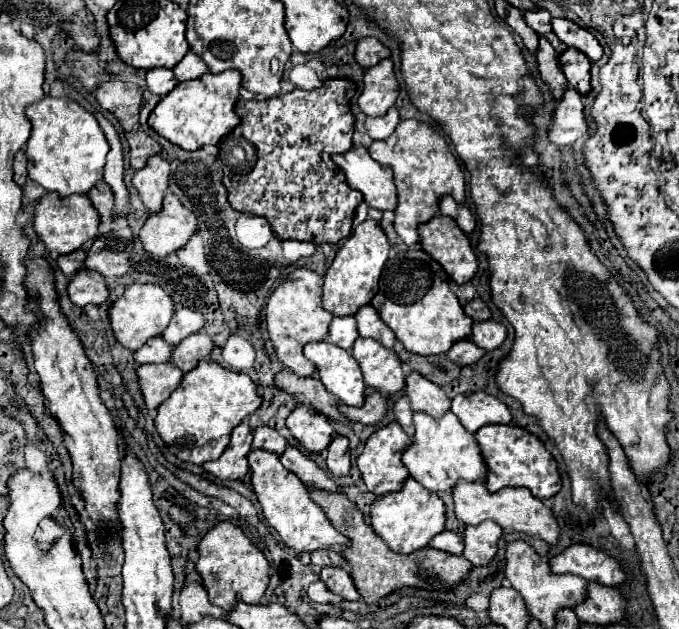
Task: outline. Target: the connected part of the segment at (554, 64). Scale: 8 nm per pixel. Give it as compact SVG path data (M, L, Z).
M540 38L538 42L538 50L536 50L536 66L540 72L540 78L550 86L552 96L558 100L564 94L564 88L568 88L568 80L560 70L558 64L558 54L552 48L552 44L548 44L548 40Z

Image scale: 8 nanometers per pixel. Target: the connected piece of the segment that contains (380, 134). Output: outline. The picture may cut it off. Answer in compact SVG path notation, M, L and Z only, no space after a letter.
M392 106L384 116L380 118L368 118L366 120L366 128L368 128L368 134L372 140L384 140L386 136L392 134L392 130L396 130L400 122L400 116L398 116L398 108Z

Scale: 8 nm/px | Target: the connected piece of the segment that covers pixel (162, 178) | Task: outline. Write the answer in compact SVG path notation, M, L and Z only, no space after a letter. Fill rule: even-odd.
M150 156L148 164L134 174L132 184L150 212L162 210L162 200L168 190L168 178L170 164L162 156Z

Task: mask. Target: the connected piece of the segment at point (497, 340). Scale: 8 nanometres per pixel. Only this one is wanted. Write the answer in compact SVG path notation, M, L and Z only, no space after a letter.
M494 320L476 322L472 326L472 340L476 344L480 344L480 348L484 348L484 350L496 350L498 346L502 346L506 336L508 336L506 326L502 326L500 322L494 322Z

